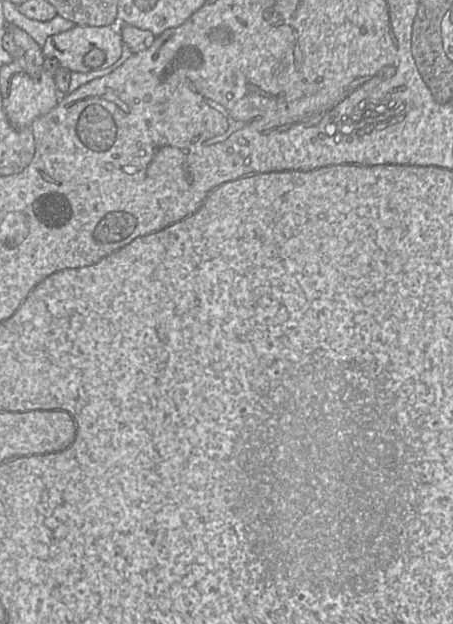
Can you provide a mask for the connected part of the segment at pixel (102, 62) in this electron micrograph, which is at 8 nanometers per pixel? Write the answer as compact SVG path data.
M119 23L107 26L75 25L72 29L49 36L42 47L42 52L44 57L56 58L60 67L71 72L87 73L105 69L121 57L123 46L121 26Z

